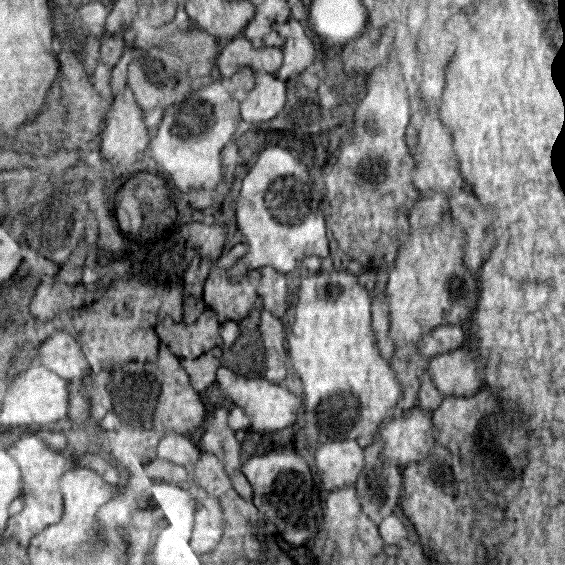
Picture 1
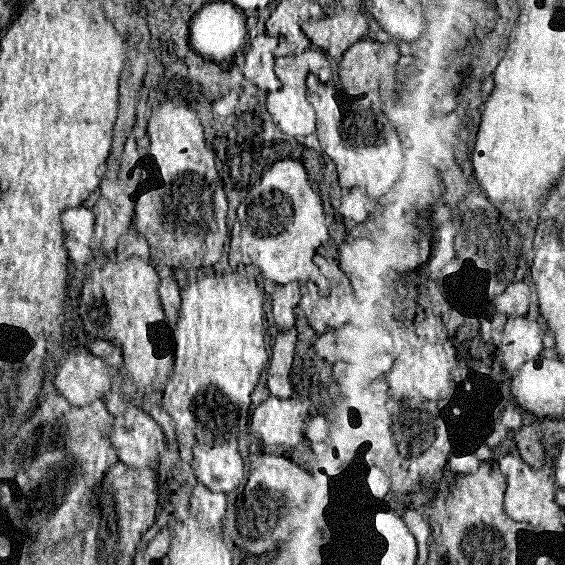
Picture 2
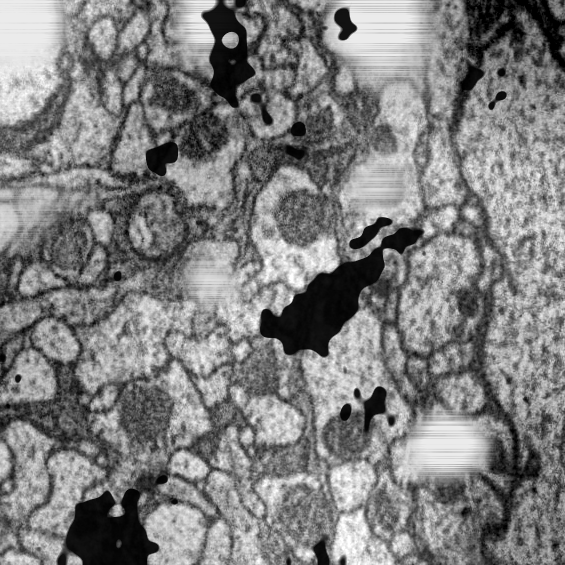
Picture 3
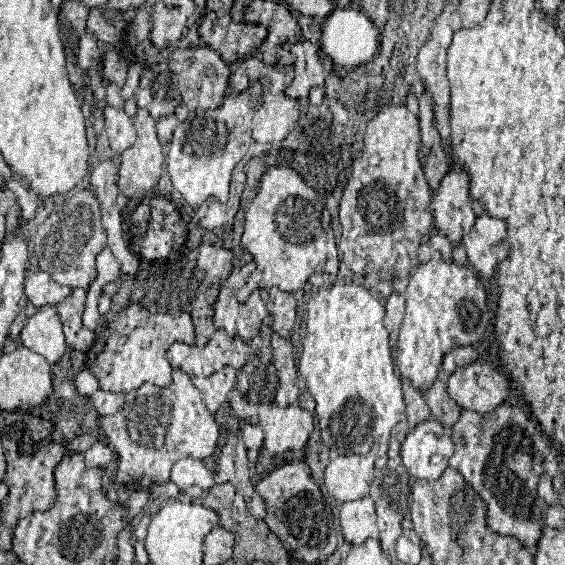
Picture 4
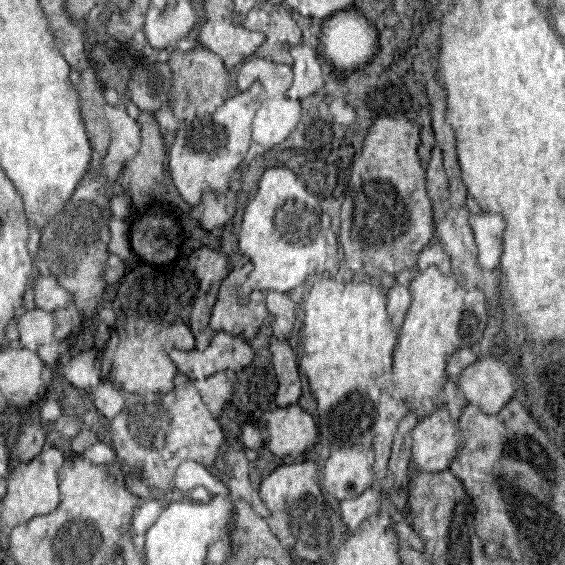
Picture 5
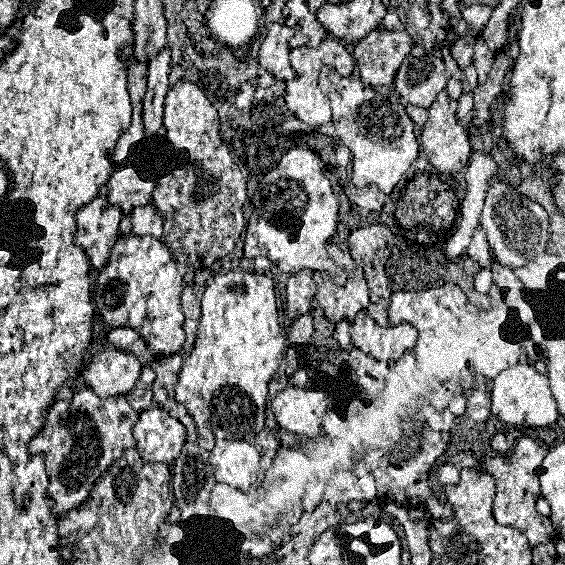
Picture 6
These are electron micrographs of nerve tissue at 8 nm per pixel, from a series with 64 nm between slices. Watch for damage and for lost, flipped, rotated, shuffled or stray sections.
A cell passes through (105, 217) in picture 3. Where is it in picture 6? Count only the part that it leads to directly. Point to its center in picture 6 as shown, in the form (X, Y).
(478, 250)

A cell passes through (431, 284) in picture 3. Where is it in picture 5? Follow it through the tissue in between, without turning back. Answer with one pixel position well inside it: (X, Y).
(444, 318)

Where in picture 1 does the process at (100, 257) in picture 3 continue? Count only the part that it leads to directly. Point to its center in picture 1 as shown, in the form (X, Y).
(71, 272)

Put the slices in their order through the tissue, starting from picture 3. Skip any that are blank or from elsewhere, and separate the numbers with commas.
3, 1, 6, 4, 2, 5

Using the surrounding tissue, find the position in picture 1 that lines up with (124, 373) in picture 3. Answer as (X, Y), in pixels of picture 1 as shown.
(113, 355)

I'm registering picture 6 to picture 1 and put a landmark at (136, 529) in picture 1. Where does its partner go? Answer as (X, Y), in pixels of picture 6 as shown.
(420, 528)

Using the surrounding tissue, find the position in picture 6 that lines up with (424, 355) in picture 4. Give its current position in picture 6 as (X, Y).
(159, 338)

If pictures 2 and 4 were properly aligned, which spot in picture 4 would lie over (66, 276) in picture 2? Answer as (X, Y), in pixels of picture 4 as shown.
(500, 284)

